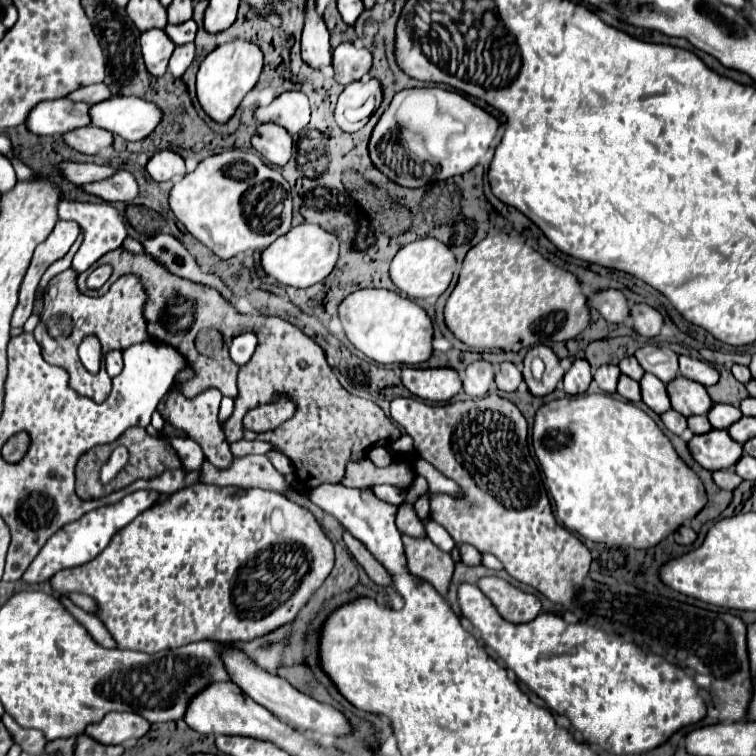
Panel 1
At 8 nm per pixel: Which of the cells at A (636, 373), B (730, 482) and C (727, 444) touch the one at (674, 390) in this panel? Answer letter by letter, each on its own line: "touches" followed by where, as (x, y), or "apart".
A: apart
B: apart
C: apart

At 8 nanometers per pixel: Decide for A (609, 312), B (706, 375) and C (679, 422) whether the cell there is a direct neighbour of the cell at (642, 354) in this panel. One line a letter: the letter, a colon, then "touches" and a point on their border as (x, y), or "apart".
A: apart
B: touches (678, 364)
C: apart

